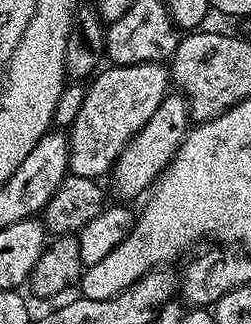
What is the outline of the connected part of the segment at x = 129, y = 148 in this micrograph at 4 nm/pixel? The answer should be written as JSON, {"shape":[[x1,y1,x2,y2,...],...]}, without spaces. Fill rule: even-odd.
{"shape":[[176,91,171,92,162,100,160,107,156,107,152,119,148,119,148,123,144,123,142,130,126,144,124,151,120,151,116,163,110,168,108,174,109,196,126,203,130,203,133,197,141,198,158,180,166,166,174,160,191,125,190,107,185,97]]}

